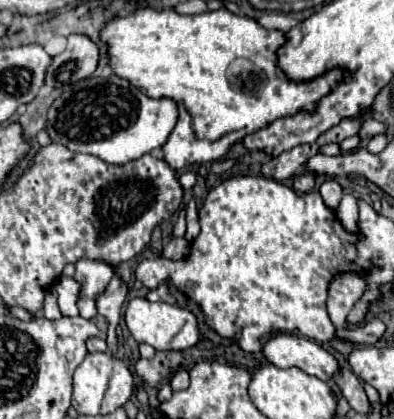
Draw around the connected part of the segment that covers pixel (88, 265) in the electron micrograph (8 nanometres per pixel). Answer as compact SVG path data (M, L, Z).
M80 259L76 263L74 279L80 283L80 295L78 295L78 311L80 317L92 319L96 311L96 299L102 295L104 287L110 283L114 275L114 267L106 265L102 261L88 261Z

